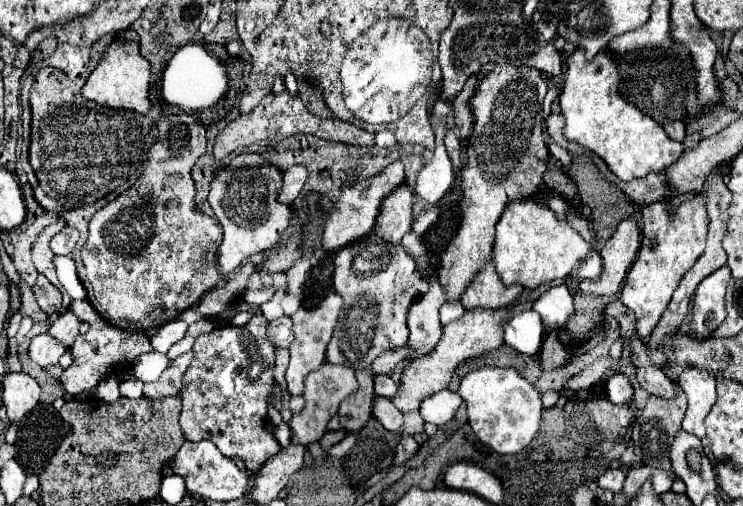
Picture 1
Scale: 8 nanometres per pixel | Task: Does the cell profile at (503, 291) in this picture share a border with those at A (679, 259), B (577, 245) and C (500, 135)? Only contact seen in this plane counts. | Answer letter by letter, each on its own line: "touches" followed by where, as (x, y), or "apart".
A: apart
B: touches (500, 277)
C: touches (472, 277)

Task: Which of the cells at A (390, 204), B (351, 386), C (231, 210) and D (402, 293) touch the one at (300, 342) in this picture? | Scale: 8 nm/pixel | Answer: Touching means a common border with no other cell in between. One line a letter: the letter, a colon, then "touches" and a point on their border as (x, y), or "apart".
A: apart
B: touches (308, 373)
C: apart
D: touches (336, 320)

